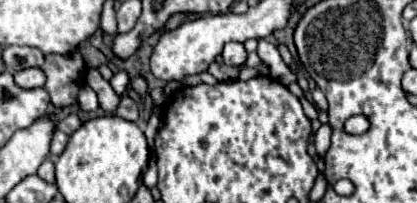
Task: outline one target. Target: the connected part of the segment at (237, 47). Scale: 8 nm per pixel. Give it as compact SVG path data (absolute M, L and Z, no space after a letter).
M226 43L222 51L222 59L226 65L242 65L246 61L246 49L242 43Z

